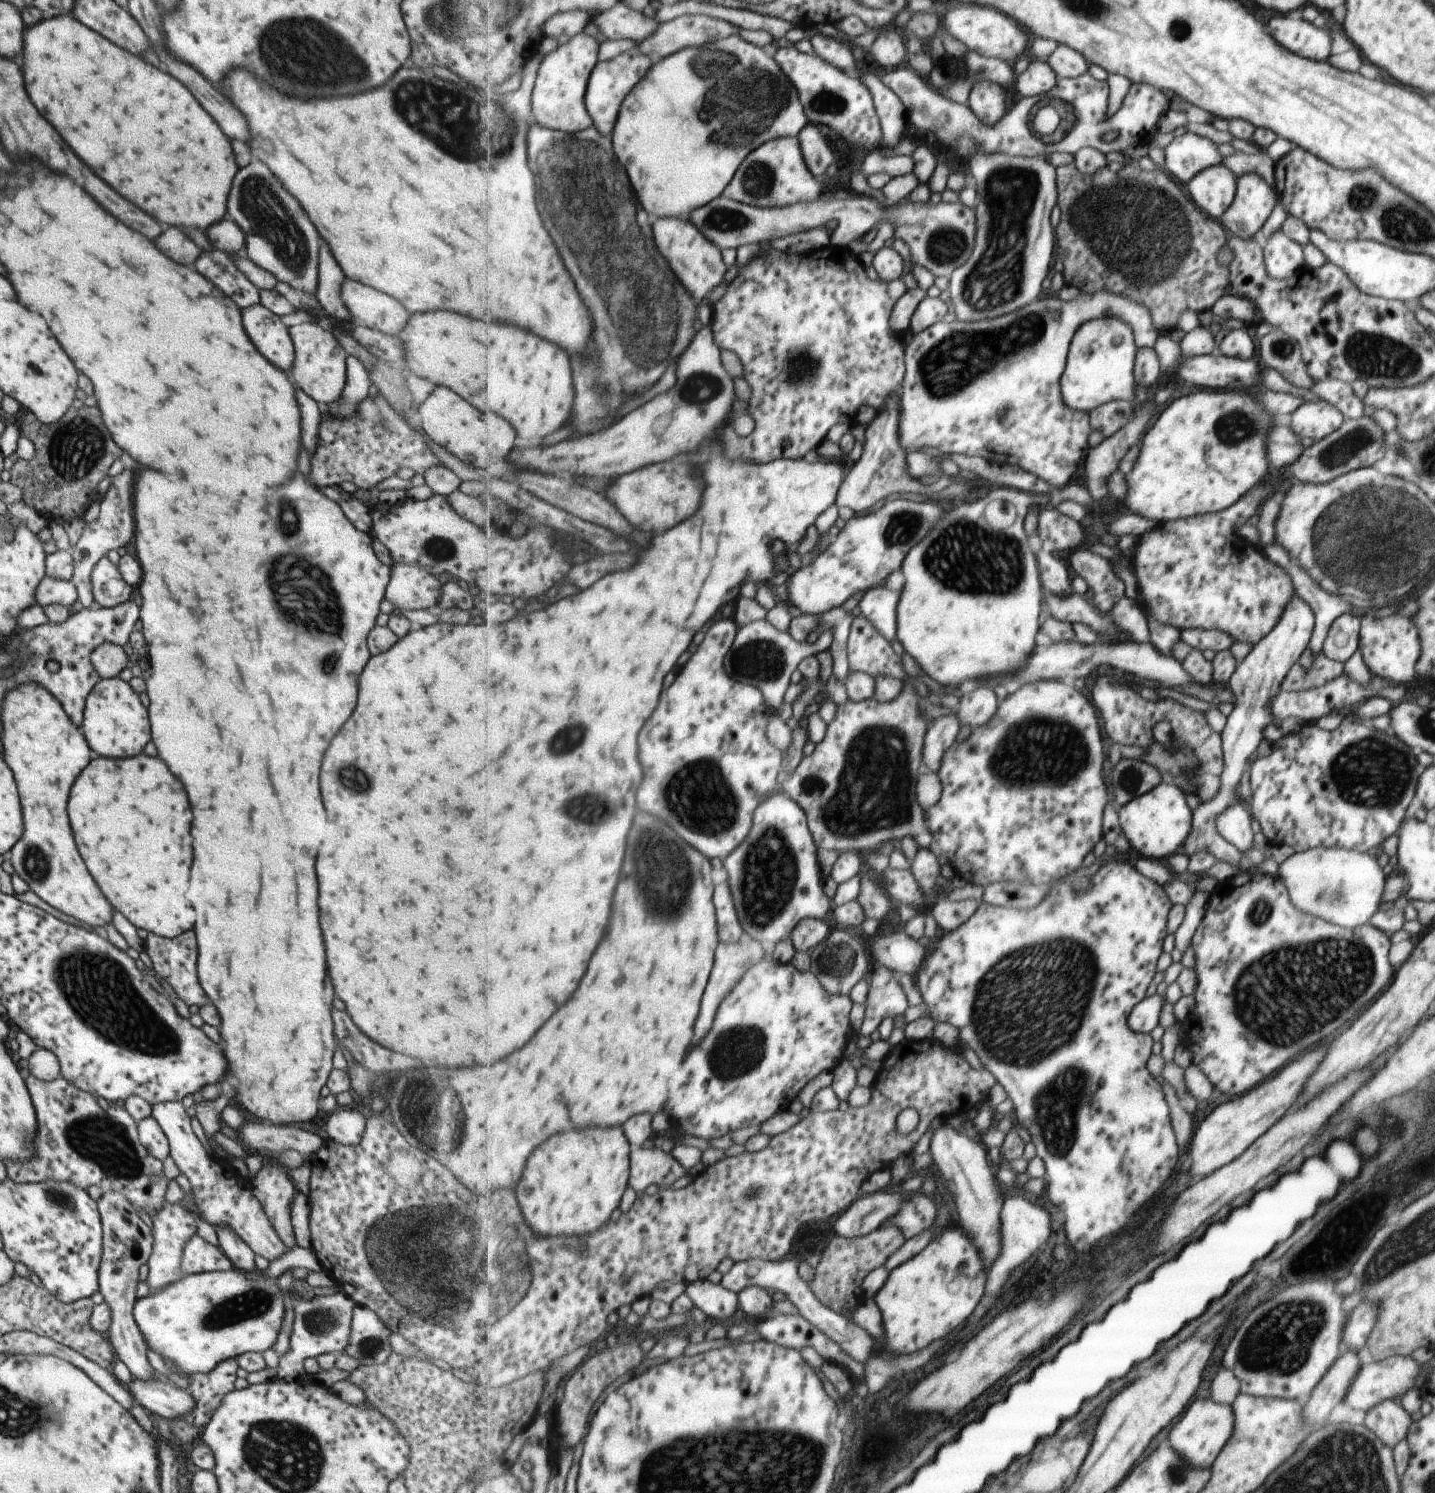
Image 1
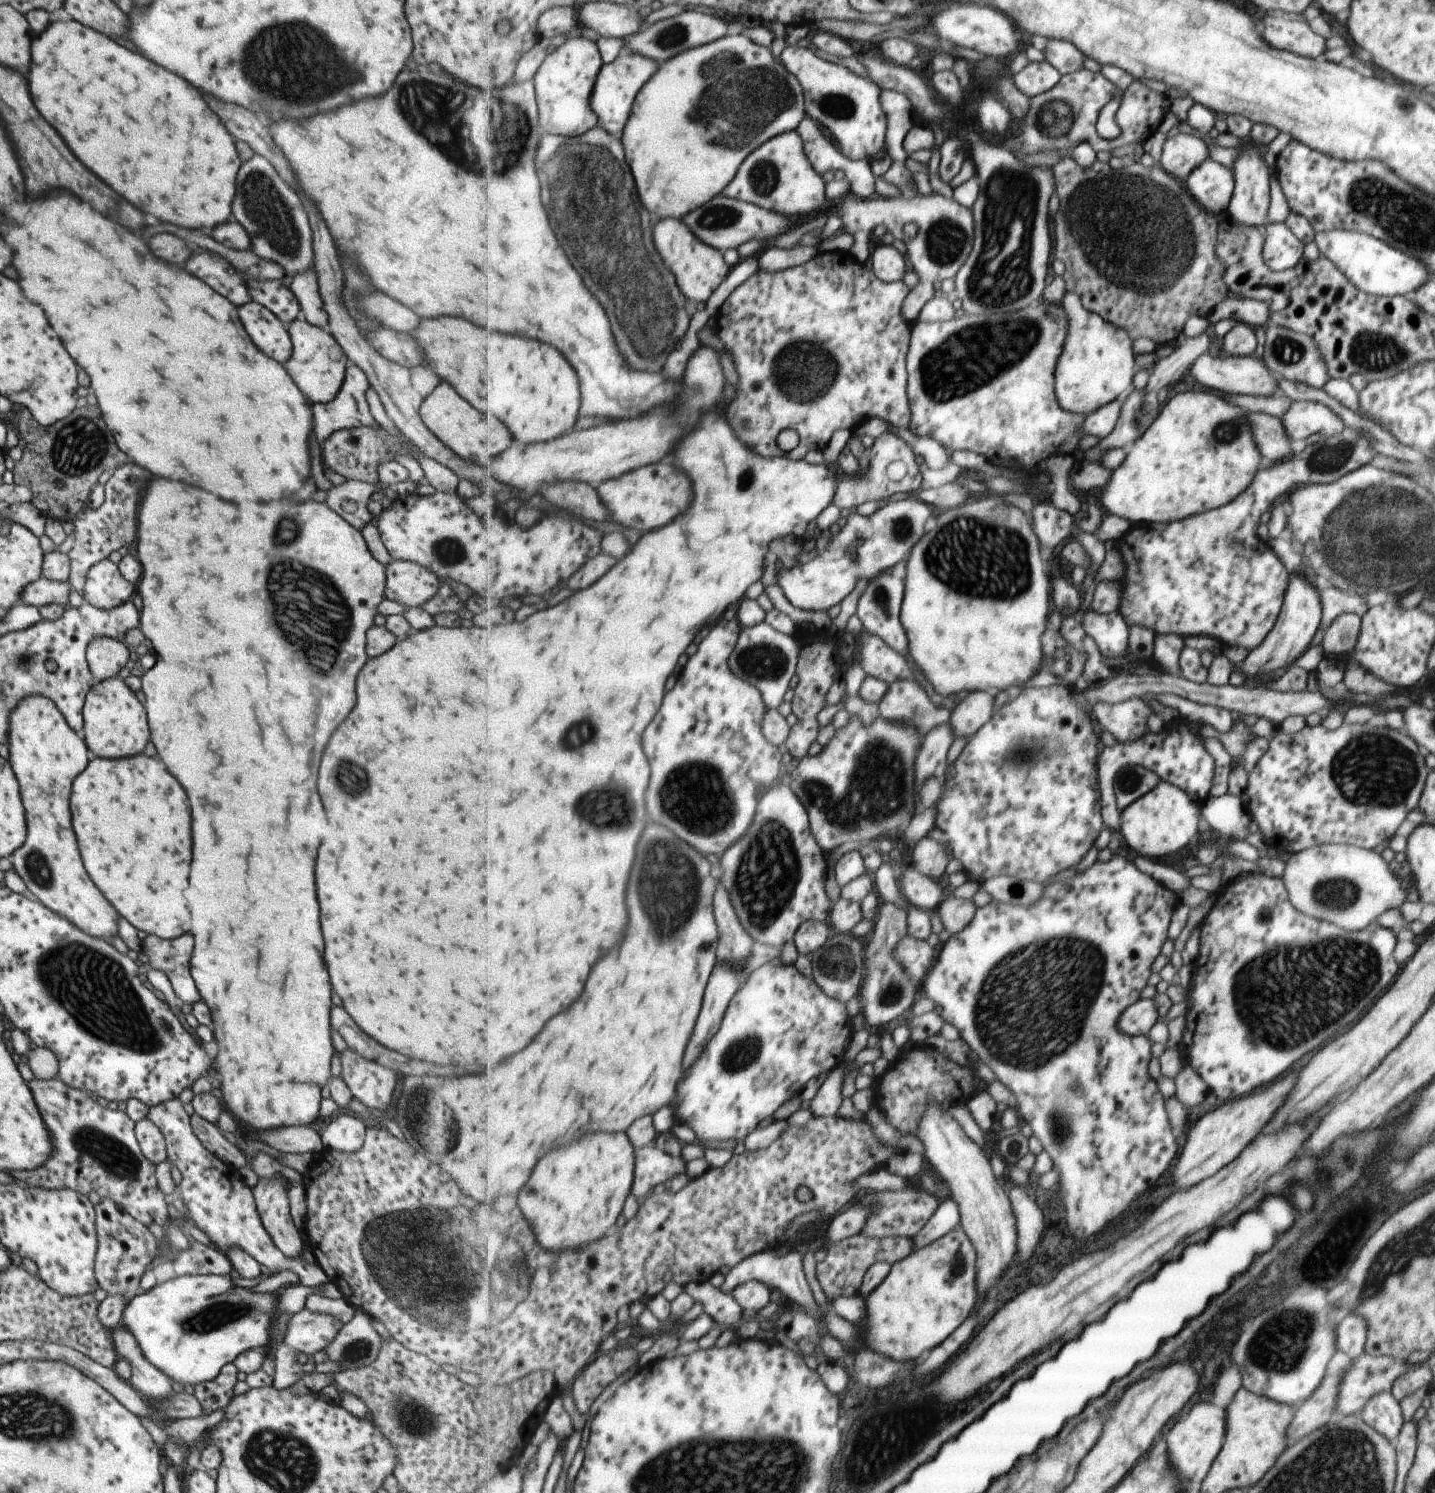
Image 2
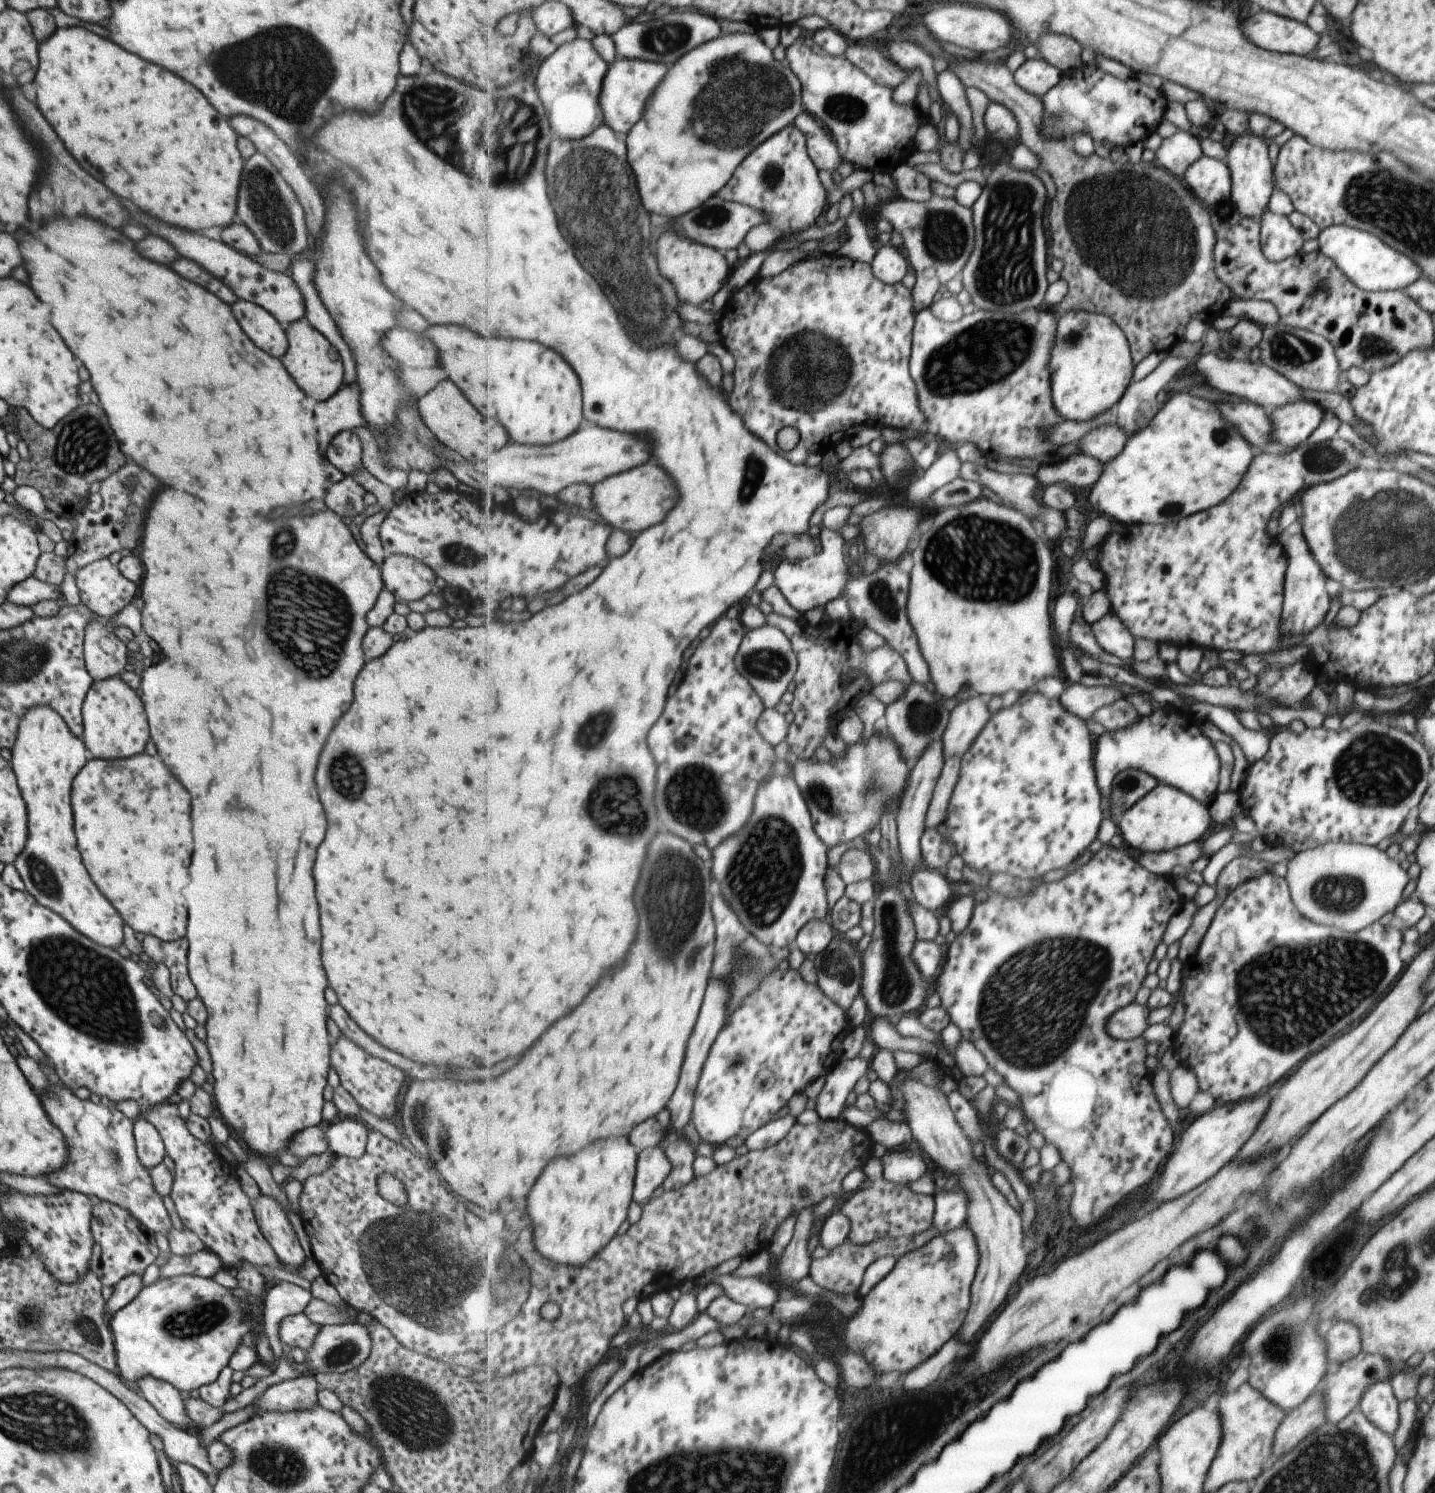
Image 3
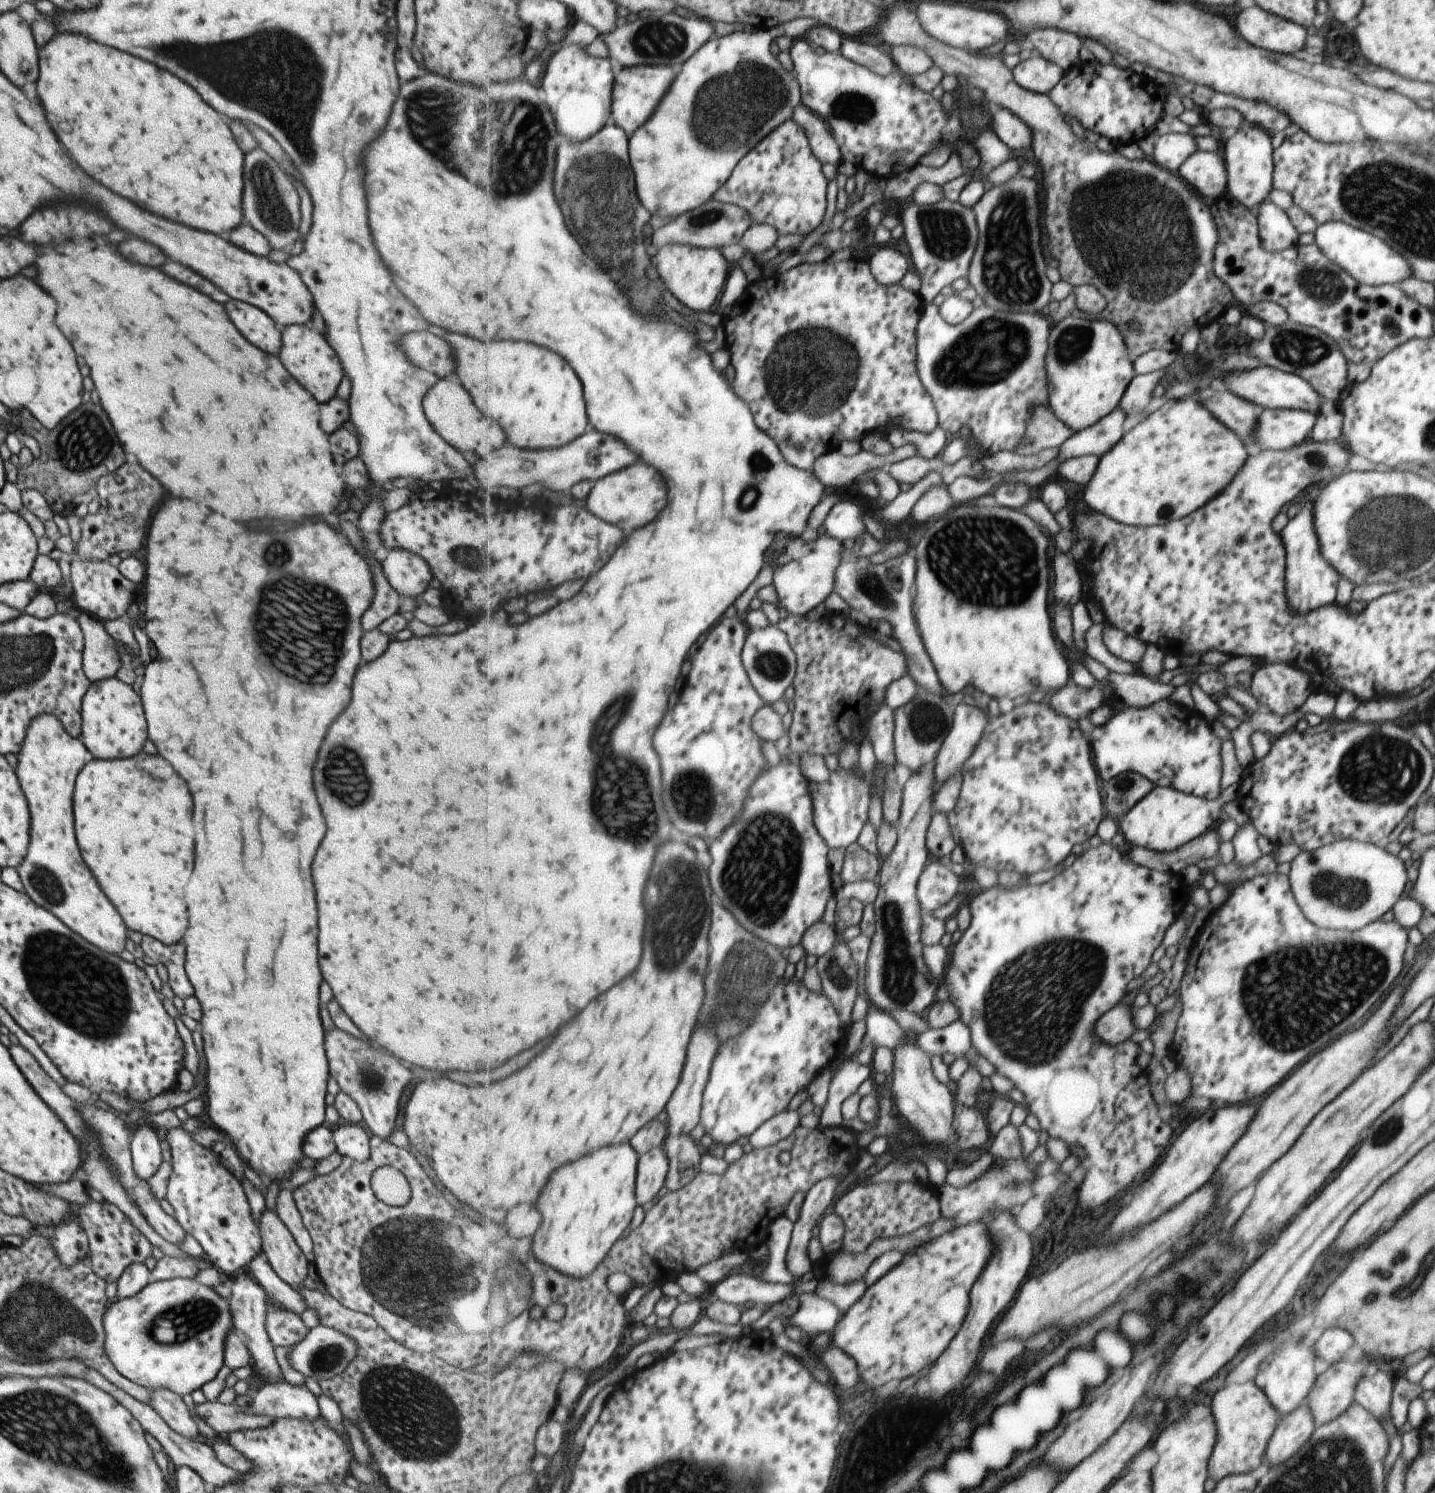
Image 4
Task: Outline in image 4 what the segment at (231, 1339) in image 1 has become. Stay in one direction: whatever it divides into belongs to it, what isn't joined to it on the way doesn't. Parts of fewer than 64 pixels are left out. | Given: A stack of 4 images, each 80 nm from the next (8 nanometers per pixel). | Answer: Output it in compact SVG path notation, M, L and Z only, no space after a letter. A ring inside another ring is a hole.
M193 1279L150 1282L130 1298L110 1301L101 1316L103 1350L120 1376L148 1391L163 1388L182 1397L213 1380L223 1364L223 1340L231 1327L227 1300Z

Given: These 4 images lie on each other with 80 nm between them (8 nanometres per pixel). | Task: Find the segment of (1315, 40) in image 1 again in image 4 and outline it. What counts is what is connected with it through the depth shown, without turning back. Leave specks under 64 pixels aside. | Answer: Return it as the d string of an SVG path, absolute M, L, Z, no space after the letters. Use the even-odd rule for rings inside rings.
M1257 5L1239 12L1235 28L1239 28L1243 40L1249 44L1281 54L1293 54L1301 50L1309 33L1302 26L1283 20L1283 17L1266 12Z

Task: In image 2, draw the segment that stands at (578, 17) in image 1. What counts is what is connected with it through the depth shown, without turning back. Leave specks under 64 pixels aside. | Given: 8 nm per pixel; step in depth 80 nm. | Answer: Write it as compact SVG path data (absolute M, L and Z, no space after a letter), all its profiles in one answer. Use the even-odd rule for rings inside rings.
M555 6L541 14L538 21L539 36L555 38L560 34L569 34L573 28L580 26L577 9L573 6Z

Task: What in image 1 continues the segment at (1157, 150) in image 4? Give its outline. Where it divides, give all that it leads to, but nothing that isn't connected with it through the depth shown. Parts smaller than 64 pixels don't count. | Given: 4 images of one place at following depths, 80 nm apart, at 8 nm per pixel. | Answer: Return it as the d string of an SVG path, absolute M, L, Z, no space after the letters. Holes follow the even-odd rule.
M1186 130L1177 132L1163 148L1163 166L1184 185L1207 166L1221 162L1217 146L1207 138Z

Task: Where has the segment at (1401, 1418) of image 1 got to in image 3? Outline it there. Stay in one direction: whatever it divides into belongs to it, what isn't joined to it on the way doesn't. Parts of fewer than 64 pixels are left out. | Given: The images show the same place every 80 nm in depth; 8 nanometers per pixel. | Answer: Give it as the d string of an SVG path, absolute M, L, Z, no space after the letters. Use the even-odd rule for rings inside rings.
M1379 1380L1368 1387L1357 1409L1388 1436L1393 1436L1398 1426L1398 1403L1393 1397L1390 1382Z

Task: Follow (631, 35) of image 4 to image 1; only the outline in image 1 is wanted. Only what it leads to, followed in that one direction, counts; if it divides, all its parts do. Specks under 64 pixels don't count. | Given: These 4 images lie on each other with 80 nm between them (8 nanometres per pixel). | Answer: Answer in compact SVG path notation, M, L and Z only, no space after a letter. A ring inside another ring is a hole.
M683 15L659 25L653 36L640 43L638 49L645 54L654 50L659 56L666 57L687 47L702 47L735 34L740 35L742 30L723 19Z

